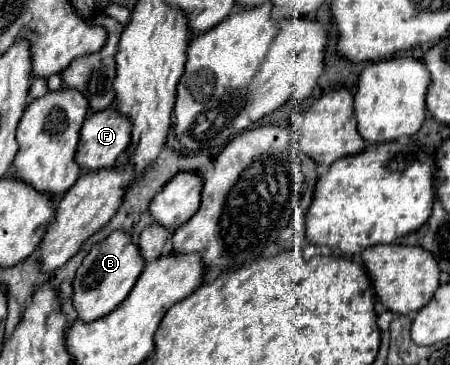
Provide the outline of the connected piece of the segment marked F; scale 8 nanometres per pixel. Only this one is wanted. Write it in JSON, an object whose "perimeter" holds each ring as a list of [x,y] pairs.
{"perimeter":[[[112,107],[106,111],[100,111],[100,113],[90,113],[80,129],[76,163],[80,165],[80,169],[86,169],[86,171],[110,169],[110,167],[114,167],[118,155],[124,153],[128,145],[130,145],[130,121],[124,115],[116,113],[116,109],[112,109]]]}

